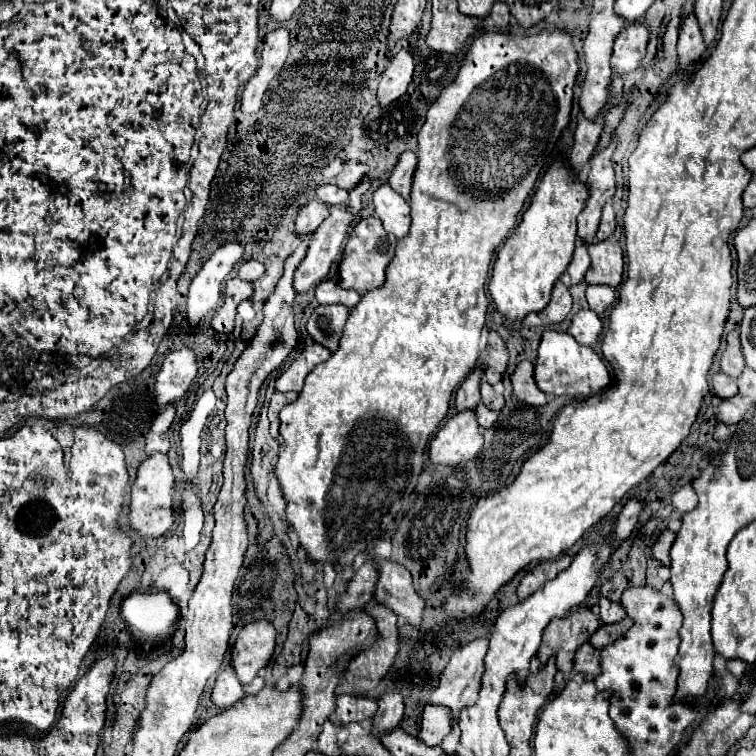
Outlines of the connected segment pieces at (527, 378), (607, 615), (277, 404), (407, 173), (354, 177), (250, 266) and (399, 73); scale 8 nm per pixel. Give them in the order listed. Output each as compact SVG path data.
M522 361L516 367L516 371L512 373L512 387L514 387L514 395L524 403L530 403L534 407L548 403L546 395L538 389L534 381L534 365L530 361Z
M600 597L598 601L598 609L600 609L600 621L602 623L618 623L626 617L626 611L620 603L614 603L606 597Z
M274 393L272 395L272 399L270 399L270 407L268 407L268 419L270 419L270 435L274 437L274 439L278 439L280 435L278 435L278 427L280 427L280 421L278 421L278 413L280 413L280 409L286 405L288 401L286 401L286 397L284 397L284 393Z
M404 151L404 153L400 155L400 161L398 161L396 169L392 171L392 175L390 175L390 179L388 179L390 187L392 187L396 193L400 193L400 195L404 197L404 201L410 199L410 187L412 187L416 163L418 163L416 155L414 155L412 151Z
M350 161L350 163L344 165L344 171L334 179L334 183L336 183L338 187L346 189L346 191L352 191L352 189L364 179L366 173L368 173L368 165Z
M246 261L238 269L238 277L242 281L256 281L256 279L260 279L264 275L264 271L266 271L266 267L262 263L258 263L258 261Z
M400 49L396 55L392 55L388 67L384 69L380 83L378 83L378 101L380 105L388 107L396 99L400 99L408 85L412 83L414 75L414 57L408 49Z

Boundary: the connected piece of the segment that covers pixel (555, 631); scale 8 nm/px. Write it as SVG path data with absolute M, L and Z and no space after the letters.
M582 607L568 613L564 619L552 619L552 623L544 629L542 645L538 649L540 665L546 665L546 661L554 657L558 671L570 673L578 647L586 643L598 627L600 621L594 613Z

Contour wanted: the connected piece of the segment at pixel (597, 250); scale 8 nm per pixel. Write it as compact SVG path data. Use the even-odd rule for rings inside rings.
M614 239L598 241L588 247L590 253L590 269L586 273L588 285L610 285L618 287L624 275L624 255L622 247Z

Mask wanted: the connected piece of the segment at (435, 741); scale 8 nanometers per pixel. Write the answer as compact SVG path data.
M426 705L422 713L422 727L420 727L418 737L430 747L440 745L442 739L450 733L452 721L454 719L450 719L450 711L446 711L446 707Z

